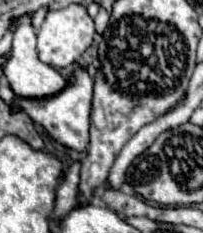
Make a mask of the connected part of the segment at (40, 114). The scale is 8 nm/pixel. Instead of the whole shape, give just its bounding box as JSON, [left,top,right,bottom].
[18,68,94,152]

